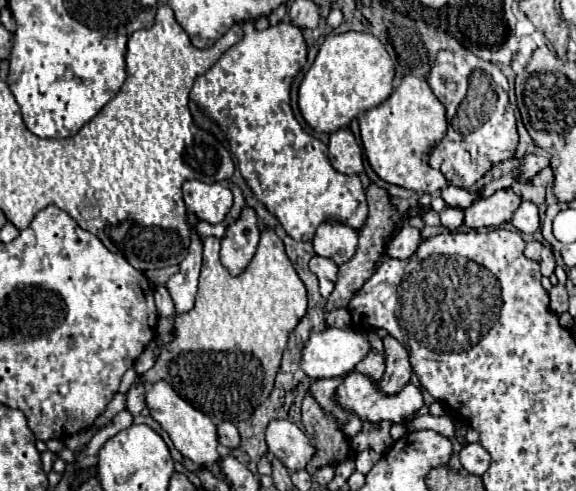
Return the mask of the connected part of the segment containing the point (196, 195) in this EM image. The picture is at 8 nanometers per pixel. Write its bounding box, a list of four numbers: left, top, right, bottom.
[182,181,232,225]

